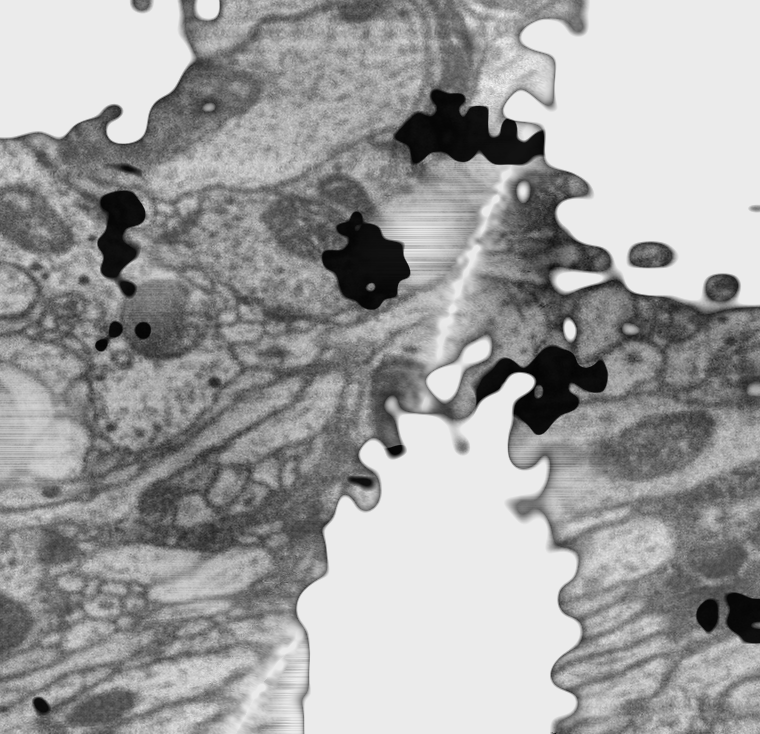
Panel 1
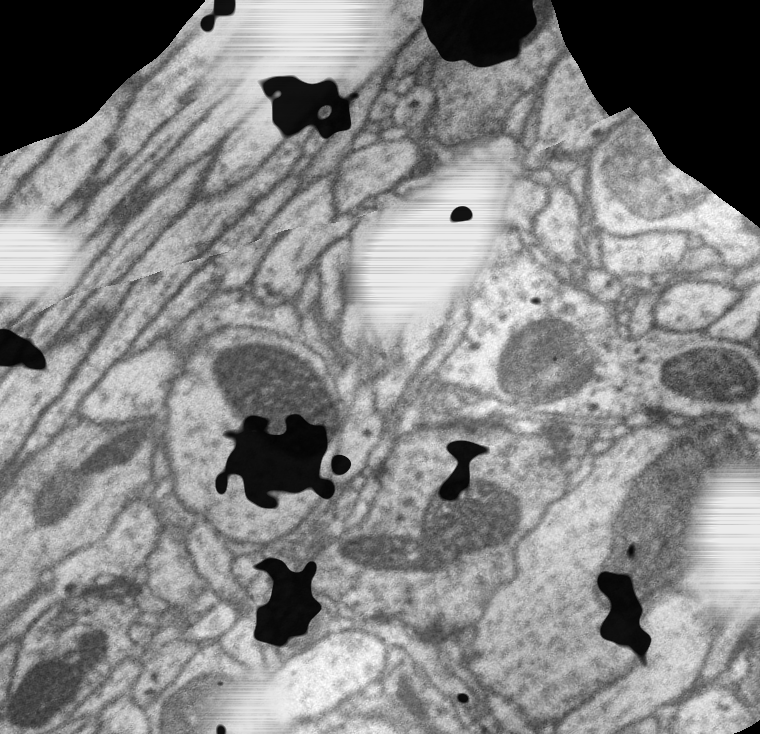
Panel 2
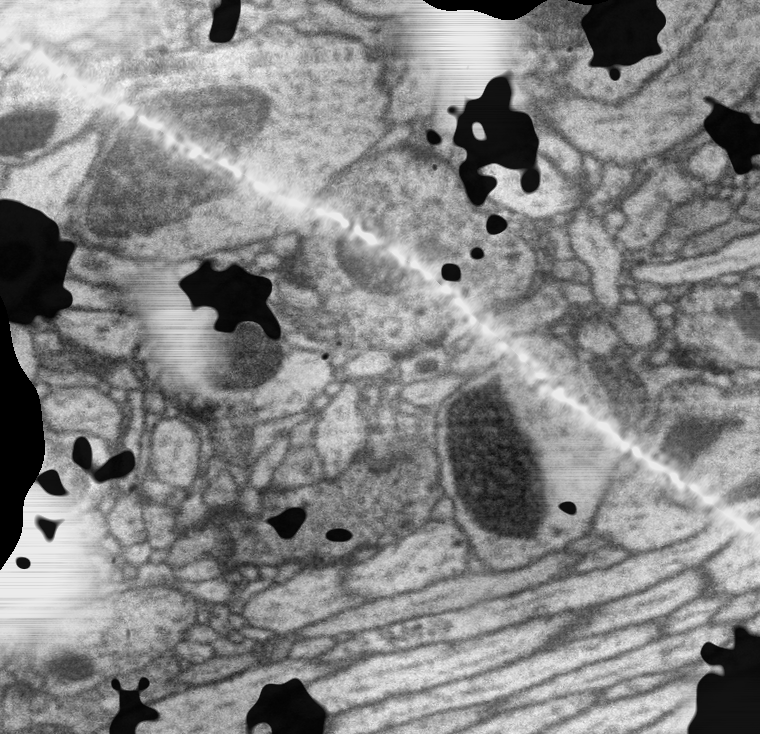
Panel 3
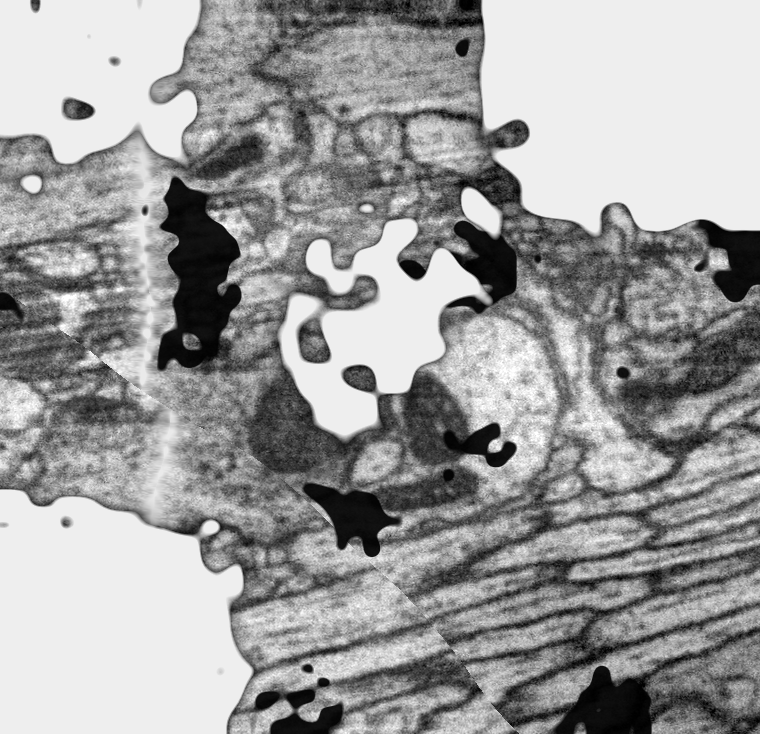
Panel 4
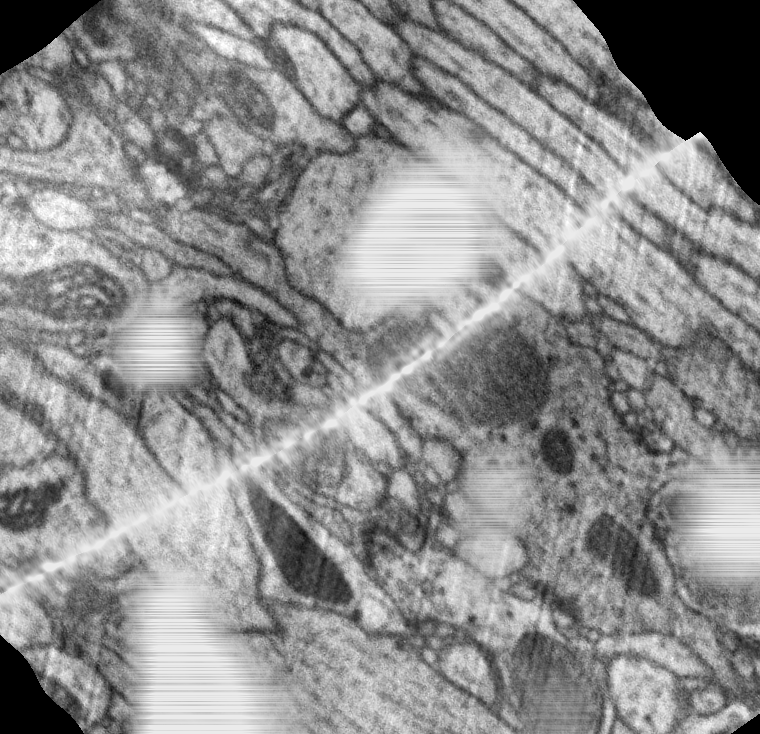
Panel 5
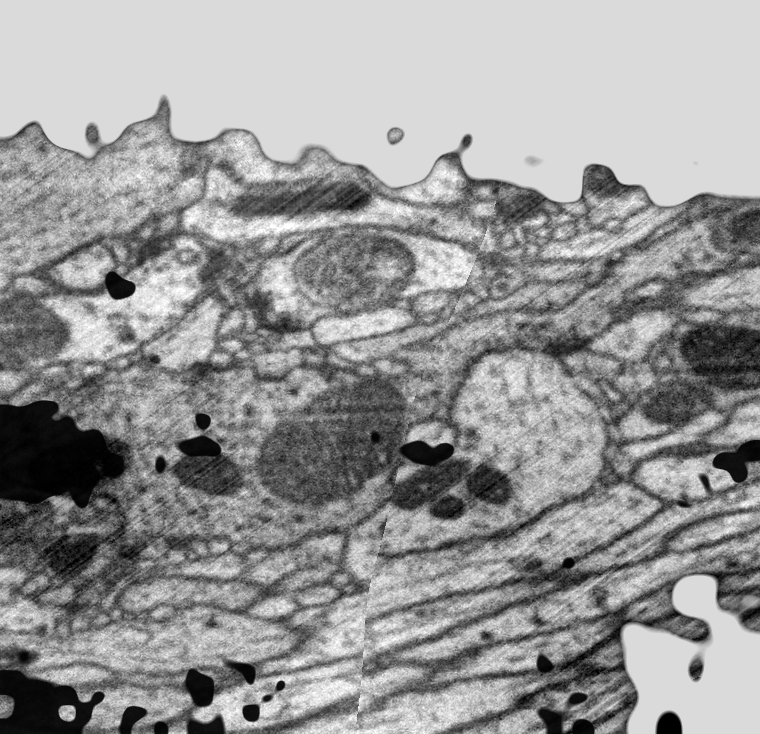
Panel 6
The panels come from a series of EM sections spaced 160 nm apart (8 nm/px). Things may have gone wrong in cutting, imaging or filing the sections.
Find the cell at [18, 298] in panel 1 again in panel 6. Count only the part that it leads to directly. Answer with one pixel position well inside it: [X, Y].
[90, 268]

